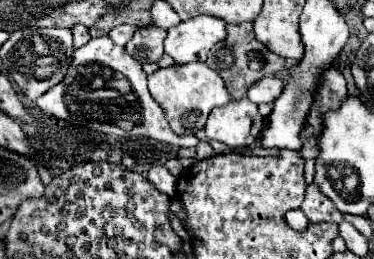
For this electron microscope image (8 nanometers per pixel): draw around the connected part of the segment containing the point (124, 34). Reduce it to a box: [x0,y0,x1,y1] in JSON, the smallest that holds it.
[108,25,136,45]

